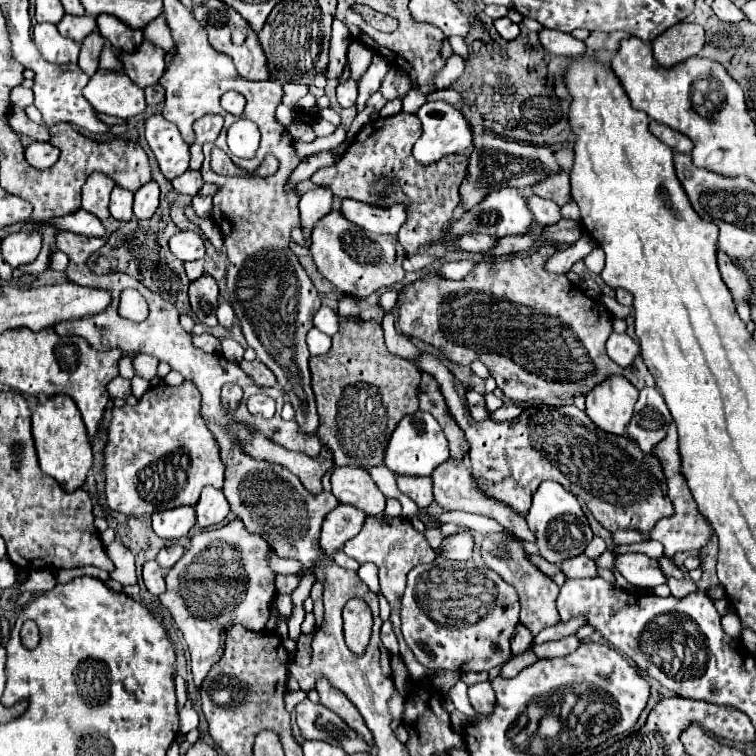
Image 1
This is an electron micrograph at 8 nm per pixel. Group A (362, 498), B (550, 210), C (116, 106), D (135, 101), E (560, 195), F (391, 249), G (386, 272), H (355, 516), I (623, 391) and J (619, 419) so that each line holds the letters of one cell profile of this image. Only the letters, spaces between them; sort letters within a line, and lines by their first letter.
A
B
C D
E
F G
H
I J

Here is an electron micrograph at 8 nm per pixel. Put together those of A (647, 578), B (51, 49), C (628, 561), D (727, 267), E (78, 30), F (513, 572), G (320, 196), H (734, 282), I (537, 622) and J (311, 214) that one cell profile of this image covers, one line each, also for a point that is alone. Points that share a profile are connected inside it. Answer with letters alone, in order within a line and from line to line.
A C
B
D H
E
F I
G J

